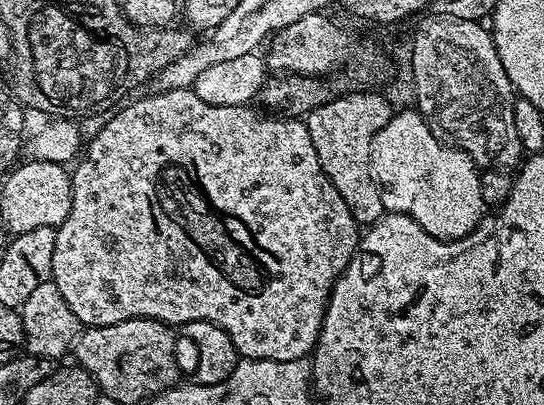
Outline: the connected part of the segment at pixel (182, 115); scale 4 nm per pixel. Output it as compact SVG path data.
M191 88L152 91L149 97L127 105L120 107L125 109L117 108L111 114L113 117L97 131L96 138L89 145L87 142L82 156L75 162L76 169L71 170L70 215L66 215L64 222L56 229L50 278L58 291L62 291L62 299L66 299L70 311L74 311L84 327L122 323L135 317L149 317L173 327L183 327L191 321L209 321L222 327L222 331L230 335L241 358L249 361L299 361L307 358L316 347L328 306L328 294L335 287L336 280L343 275L362 236L354 215L350 215L350 207L346 207L342 195L338 195L338 189L322 171L321 160L318 159L307 124L301 118L273 115L262 112L259 108L252 109L251 104L206 103L198 99Z

